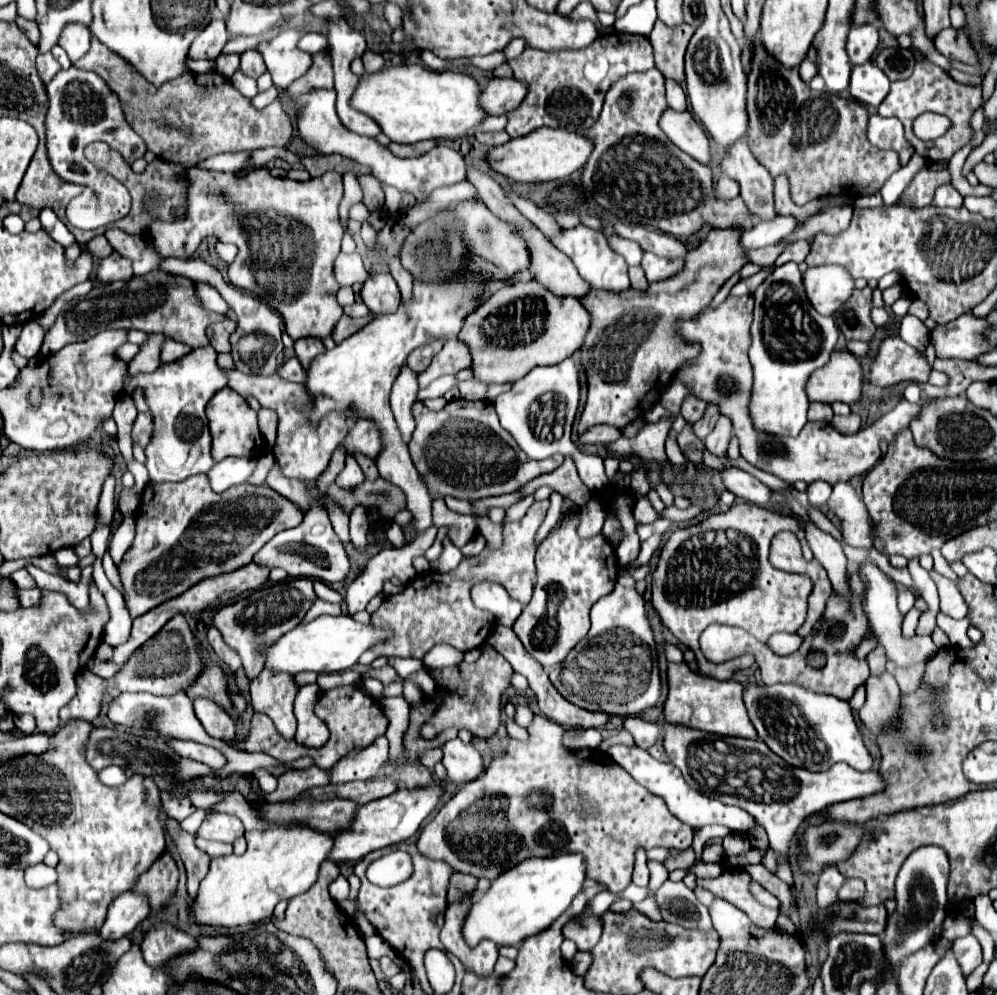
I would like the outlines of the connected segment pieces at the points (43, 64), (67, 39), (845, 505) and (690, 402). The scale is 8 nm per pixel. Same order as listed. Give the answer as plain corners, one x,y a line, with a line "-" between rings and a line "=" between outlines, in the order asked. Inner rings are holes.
47,52
47,54
39,54
35,66
37,66
39,78
43,80
43,84
49,84
51,78
61,70
61,66
55,62
55,58
51,56
51,52
=
71,22
63,28
61,38
59,38
59,46
67,52
71,62
77,62
79,58
83,58
87,54
89,38
91,38
91,32
85,24
=
839,482
833,486
833,494
829,498
829,508
841,520
841,532
851,546
857,548
871,548
873,542
869,538
871,528
865,526
869,520
867,508
863,506
861,498
855,494
849,482
=
693,394
685,398
683,406
681,406
681,416
687,420
687,422
697,422
701,416
703,416
703,410
705,410
707,402
703,402
701,398
695,398

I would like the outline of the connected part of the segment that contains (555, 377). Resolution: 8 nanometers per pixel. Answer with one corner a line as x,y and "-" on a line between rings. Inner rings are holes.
567,358
553,366
535,366
525,378
517,380
511,390
499,394
493,400
501,426
515,438
523,452
527,452
527,456
535,460
549,458
557,452
575,458
577,446
571,440
571,426
577,412
577,404
579,404
579,376
573,358
-
539,402
541,402
541,424
537,420
539,410
533,408

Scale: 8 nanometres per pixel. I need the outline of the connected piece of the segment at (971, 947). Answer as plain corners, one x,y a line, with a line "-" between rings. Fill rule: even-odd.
965,936
965,938
957,938
953,942
953,954
959,962
959,968
963,972
963,976
969,976
981,962
981,946
975,940
975,936

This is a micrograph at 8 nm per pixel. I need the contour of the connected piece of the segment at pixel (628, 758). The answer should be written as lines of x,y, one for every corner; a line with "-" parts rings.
615,744
607,750
607,754
619,762
619,766
623,766
641,786
645,786
649,792
653,794
659,794
669,810
685,824
697,828
697,826
705,826
705,824
723,824
723,826
729,826
733,832
745,832
747,828
753,826
753,818
741,810
739,806
727,806
723,802
719,802
717,798
709,798
697,790
693,790
691,786
687,786
687,782
683,780
681,772
671,766
671,764
663,764
659,760
655,760
647,750
639,748
639,746
623,746
623,744

